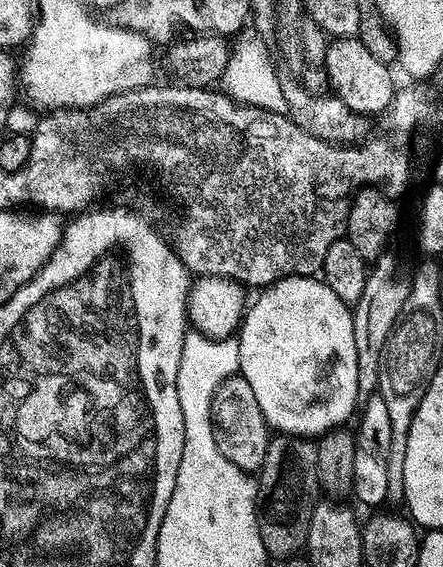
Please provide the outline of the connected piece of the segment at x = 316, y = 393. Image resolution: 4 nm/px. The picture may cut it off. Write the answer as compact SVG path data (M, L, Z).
M320 277L307 278L280 278L273 285L264 287L257 299L252 299L251 305L246 309L239 327L239 360L241 361L240 375L251 384L255 391L255 400L259 400L259 408L263 408L265 422L274 431L283 434L295 434L298 436L320 436L329 430L338 429L337 402L345 398L345 374L356 375L357 361L355 360L355 340L353 339L353 316L347 309L347 304L331 292L331 288Z

